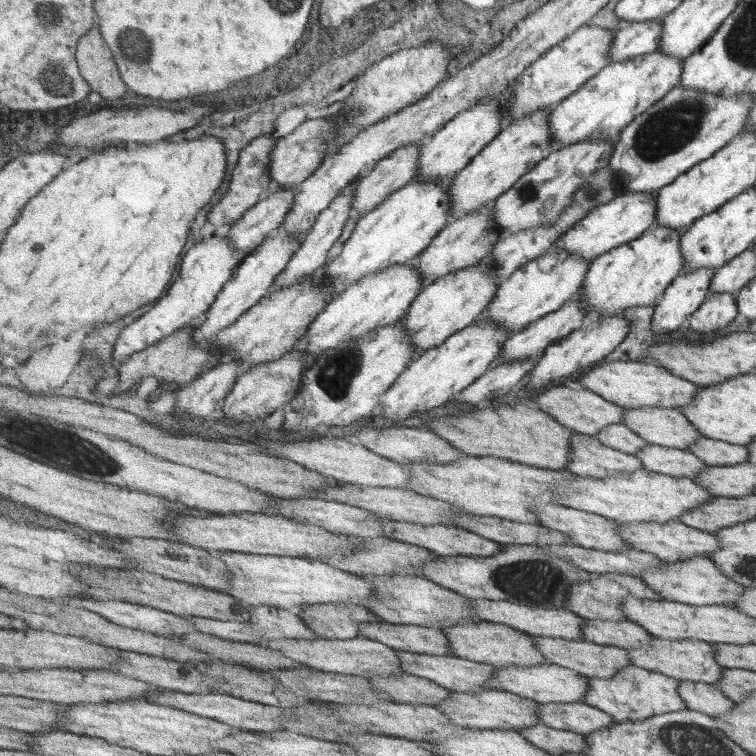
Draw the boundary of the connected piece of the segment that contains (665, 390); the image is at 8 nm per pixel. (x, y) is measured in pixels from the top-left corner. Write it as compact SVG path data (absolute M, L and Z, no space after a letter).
M615 361L602 362L579 374L575 380L585 389L591 389L599 393L607 400L627 409L639 409L642 407L660 407L667 409L681 409L691 405L696 396L702 390L698 384L690 380L675 376L666 368L659 368L656 364L647 364L641 361Z

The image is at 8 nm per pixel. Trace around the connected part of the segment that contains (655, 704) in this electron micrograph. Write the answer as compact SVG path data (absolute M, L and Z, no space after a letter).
M633 664L616 672L611 678L590 678L584 702L600 708L614 716L617 723L633 720L647 720L652 716L677 712L688 708L685 699L679 694L680 680L650 671Z

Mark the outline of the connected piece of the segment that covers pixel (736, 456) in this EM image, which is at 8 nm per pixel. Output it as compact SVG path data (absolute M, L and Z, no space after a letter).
M701 438L697 443L685 449L699 456L706 467L723 467L730 464L741 464L747 460L747 450L743 445L729 444L721 440Z

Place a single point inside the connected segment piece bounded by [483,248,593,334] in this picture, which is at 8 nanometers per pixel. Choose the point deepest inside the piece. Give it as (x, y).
(544, 285)

